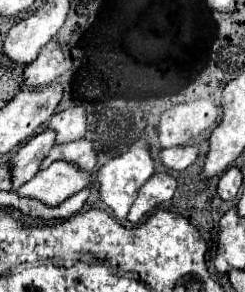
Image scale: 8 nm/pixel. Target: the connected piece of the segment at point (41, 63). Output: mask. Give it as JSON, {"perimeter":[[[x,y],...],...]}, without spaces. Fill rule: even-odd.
{"perimeter":[[[54,37],[42,47],[36,61],[32,61],[24,69],[24,79],[26,79],[28,87],[44,87],[44,85],[52,83],[56,77],[64,75],[70,67],[72,67],[72,63],[64,57],[62,45]]]}

